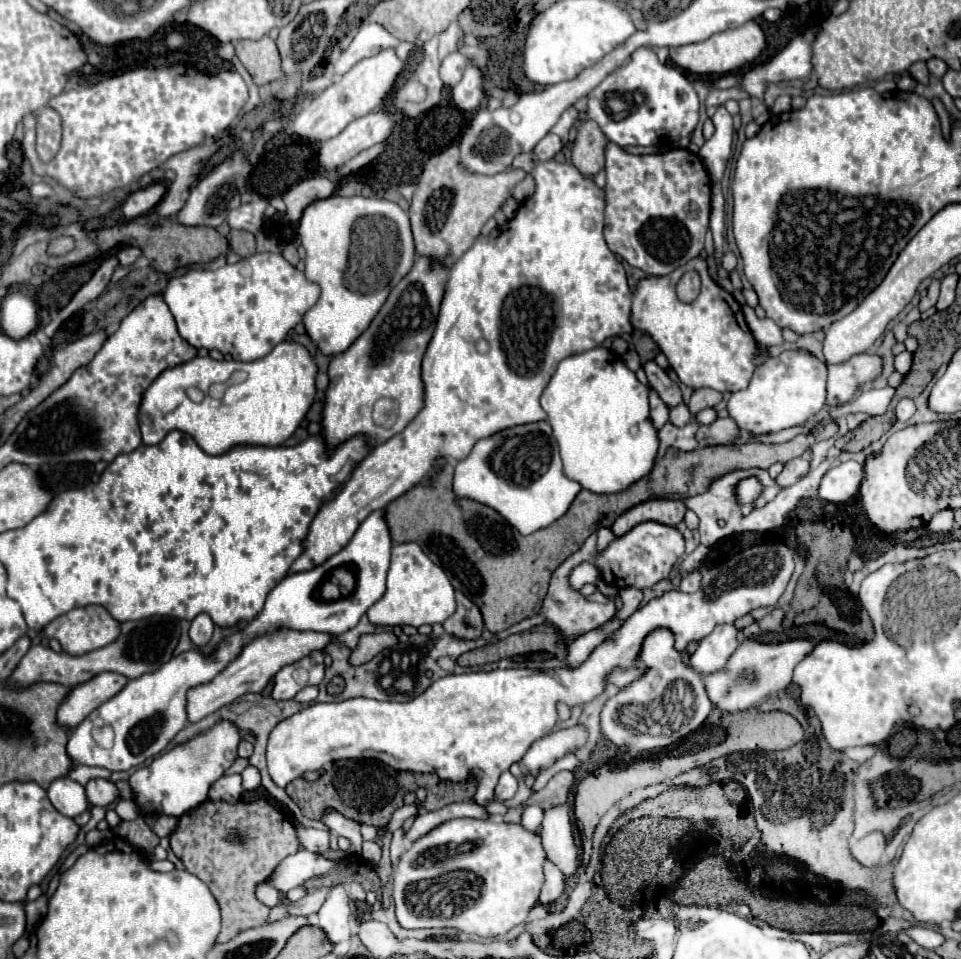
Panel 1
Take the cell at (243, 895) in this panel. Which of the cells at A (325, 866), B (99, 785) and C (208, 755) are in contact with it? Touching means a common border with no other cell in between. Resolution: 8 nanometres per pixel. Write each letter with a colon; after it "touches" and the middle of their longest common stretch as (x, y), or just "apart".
A: touches (280, 862)
B: apart
C: touches (193, 808)

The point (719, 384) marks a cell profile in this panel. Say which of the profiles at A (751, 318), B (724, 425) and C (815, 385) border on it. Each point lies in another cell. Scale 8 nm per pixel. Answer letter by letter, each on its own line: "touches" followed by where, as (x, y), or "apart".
A: touches (749, 327)
B: apart
C: touches (751, 376)

